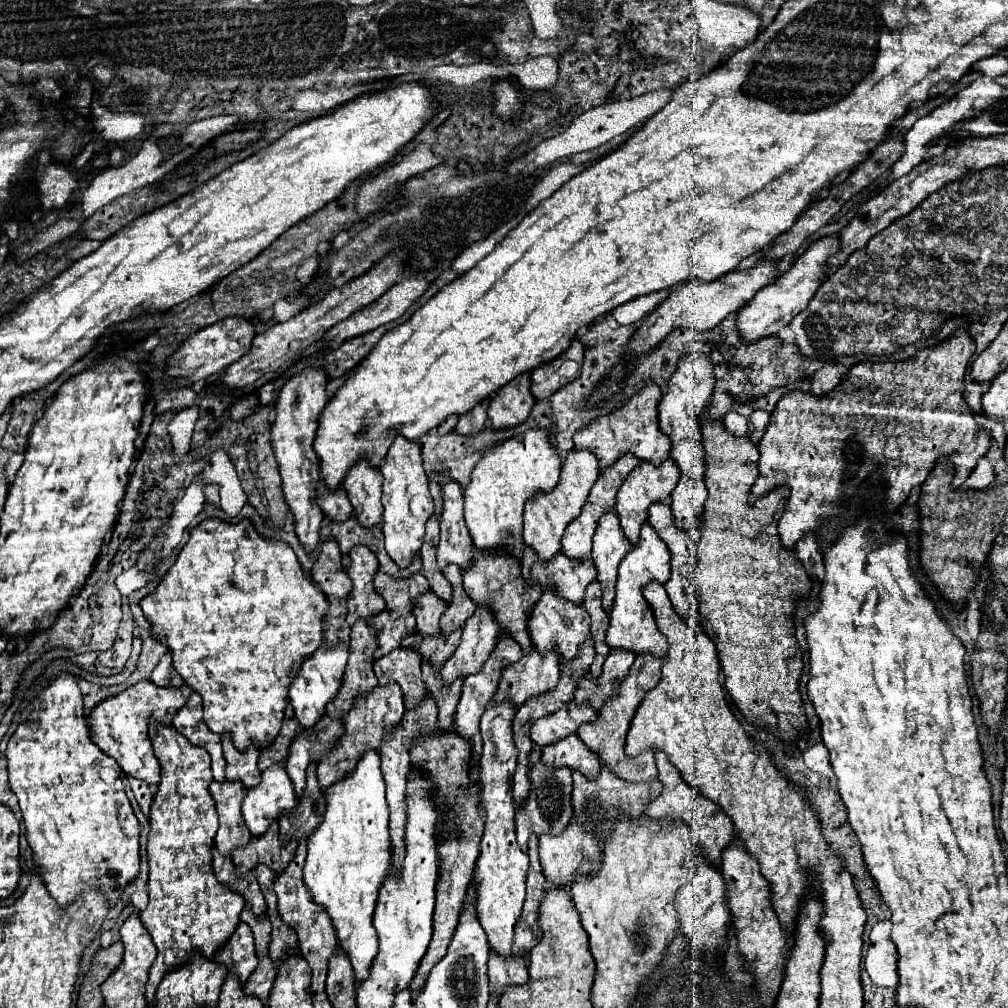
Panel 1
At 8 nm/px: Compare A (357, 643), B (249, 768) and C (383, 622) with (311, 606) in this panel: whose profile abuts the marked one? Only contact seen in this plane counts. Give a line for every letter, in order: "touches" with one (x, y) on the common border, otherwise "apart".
A: apart
B: touches (235, 745)
C: apart

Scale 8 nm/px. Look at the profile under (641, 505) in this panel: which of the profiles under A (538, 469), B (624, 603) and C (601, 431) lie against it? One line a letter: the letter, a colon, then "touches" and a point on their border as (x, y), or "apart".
A: apart
B: touches (639, 533)
C: touches (653, 462)

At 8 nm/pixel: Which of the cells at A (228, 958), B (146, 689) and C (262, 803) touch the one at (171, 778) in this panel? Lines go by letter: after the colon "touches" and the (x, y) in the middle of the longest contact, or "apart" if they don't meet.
A: touches (227, 939)
B: touches (152, 744)
C: apart

